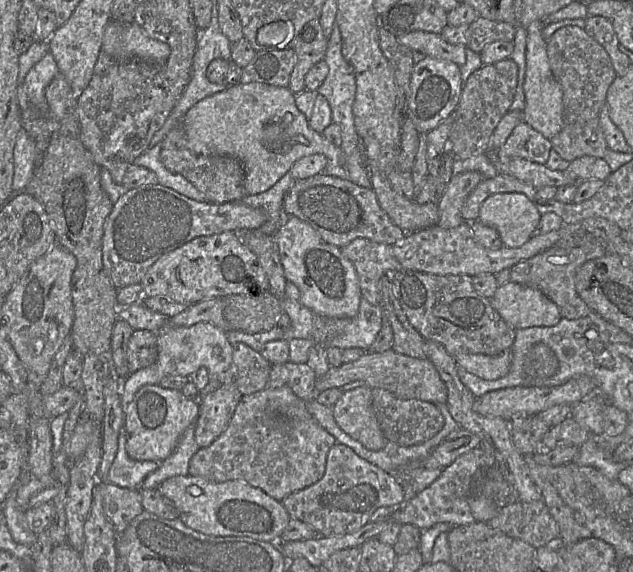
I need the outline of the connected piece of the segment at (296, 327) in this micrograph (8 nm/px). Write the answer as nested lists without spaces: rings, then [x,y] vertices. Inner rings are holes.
[[[286,282],[285,293],[282,299],[279,299],[282,310],[290,318],[290,326],[285,329],[285,339],[289,341],[292,338],[313,339],[317,344],[326,348],[335,346],[340,349],[362,348],[368,352],[373,345],[382,326],[382,309],[368,302],[363,296],[360,301],[359,312],[352,318],[331,318],[321,316],[300,303],[300,292],[294,283]]]

